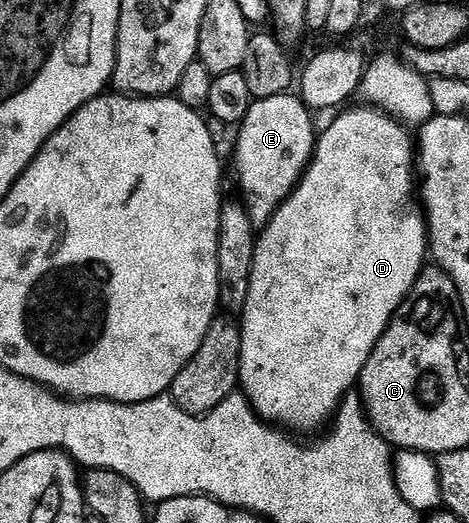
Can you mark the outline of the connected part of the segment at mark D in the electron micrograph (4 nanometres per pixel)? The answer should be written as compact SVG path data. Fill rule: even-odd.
M364 107L365 109L349 109L346 108L346 113L338 112L333 122L325 129L325 134L322 132L317 139L317 148L313 151L313 160L309 162L309 167L305 174L301 176L301 181L293 189L292 195L283 202L279 207L279 211L275 211L275 215L267 222L260 230L257 246L255 247L255 263L251 267L251 292L247 294L247 303L245 310L239 315L239 324L241 326L241 379L239 382L240 392L245 394L245 398L252 405L254 411L264 420L268 421L274 427L280 427L286 431L292 431L294 434L302 435L301 433L309 433L305 435L313 435L318 432L320 425L328 426L331 418L336 414L337 408L341 406L341 400L350 396L349 389L358 384L361 379L363 367L367 367L367 359L371 359L371 351L375 351L375 347L379 343L379 339L387 331L387 327L393 321L393 316L401 310L401 306L406 304L409 292L413 290L413 285L417 281L417 277L421 274L421 270L427 265L427 250L429 247L429 230L423 212L423 206L419 200L418 194L415 192L415 141L411 136L410 130L395 118L389 117L382 113L379 109L372 107Z

